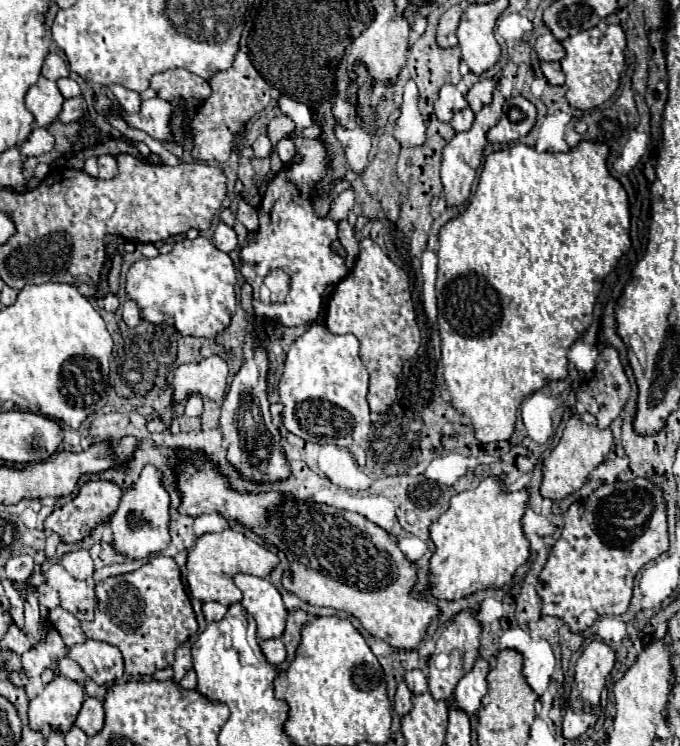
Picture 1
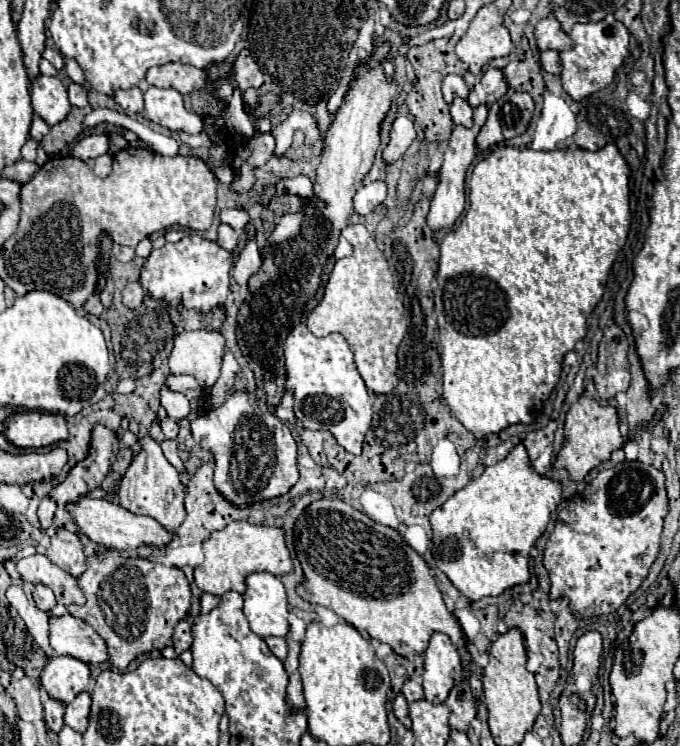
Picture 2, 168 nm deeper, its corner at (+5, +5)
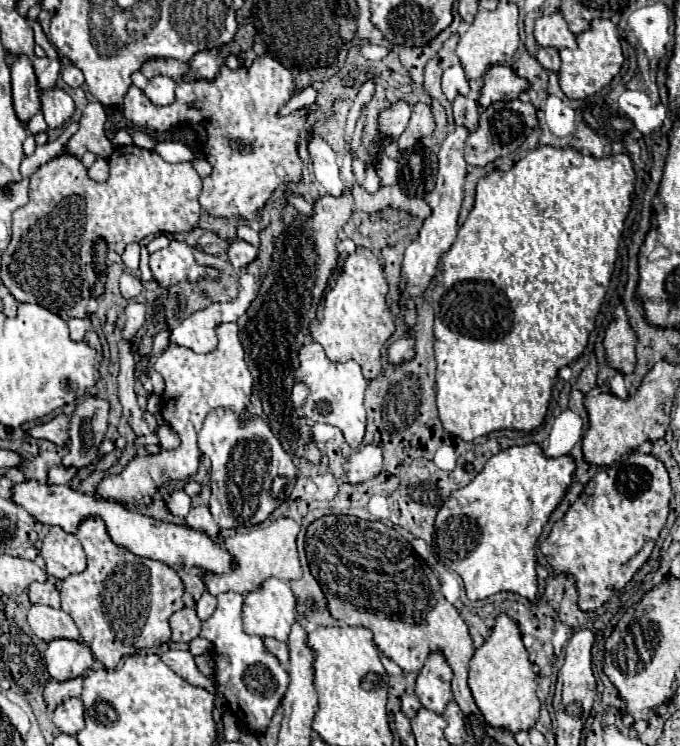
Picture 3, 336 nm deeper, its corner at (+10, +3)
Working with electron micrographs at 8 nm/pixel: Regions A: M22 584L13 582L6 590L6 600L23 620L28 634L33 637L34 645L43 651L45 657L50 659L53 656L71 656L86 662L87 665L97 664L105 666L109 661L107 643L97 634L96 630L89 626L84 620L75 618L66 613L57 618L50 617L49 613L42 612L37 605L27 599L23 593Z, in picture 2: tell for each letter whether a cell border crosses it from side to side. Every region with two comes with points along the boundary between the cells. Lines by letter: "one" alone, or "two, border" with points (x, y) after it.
A: two, border (49, 616), (47, 623), (48, 638), (51, 649), (56, 654)

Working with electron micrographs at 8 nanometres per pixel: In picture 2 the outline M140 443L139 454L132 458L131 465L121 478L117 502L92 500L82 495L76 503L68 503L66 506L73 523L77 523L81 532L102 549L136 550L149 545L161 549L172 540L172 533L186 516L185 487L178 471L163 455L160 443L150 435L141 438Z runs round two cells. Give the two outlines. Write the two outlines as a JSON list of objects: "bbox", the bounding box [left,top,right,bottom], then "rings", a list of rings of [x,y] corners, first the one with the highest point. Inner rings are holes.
[{"bbox":[117,435,186,532],"rings":[[[150,435],[140,439],[141,450],[132,458],[131,465],[121,478],[117,503],[133,514],[154,518],[161,527],[174,532],[183,523],[186,516],[184,507],[185,487],[179,473],[163,455],[160,443]]]},{"bbox":[66,495,172,550],"rings":[[[82,495],[76,503],[68,503],[66,506],[73,523],[77,523],[79,529],[85,536],[88,536],[100,548],[136,550],[140,547],[154,545],[161,549],[172,540],[171,531],[167,531],[149,516],[133,514],[119,506],[117,502],[107,502],[105,499],[92,500],[87,495]]]}]

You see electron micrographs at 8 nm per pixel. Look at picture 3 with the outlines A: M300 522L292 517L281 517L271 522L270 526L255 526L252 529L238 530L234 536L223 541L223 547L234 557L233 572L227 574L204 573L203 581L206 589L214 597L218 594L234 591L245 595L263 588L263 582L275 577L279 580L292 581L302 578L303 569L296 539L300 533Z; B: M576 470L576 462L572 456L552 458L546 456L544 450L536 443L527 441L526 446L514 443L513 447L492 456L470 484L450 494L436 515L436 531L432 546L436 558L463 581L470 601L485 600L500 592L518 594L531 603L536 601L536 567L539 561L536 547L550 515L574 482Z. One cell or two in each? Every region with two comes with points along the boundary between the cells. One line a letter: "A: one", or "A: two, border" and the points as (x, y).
A: one
B: one

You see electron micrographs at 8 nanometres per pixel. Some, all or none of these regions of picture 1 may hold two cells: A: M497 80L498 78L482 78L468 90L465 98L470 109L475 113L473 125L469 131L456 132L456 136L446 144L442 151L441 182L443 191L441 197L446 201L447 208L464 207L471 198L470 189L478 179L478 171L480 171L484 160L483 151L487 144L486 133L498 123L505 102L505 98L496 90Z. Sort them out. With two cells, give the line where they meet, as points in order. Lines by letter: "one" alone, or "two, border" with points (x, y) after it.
A: two, border (495, 89), (492, 92), (492, 98), (489, 103), (475, 113)

